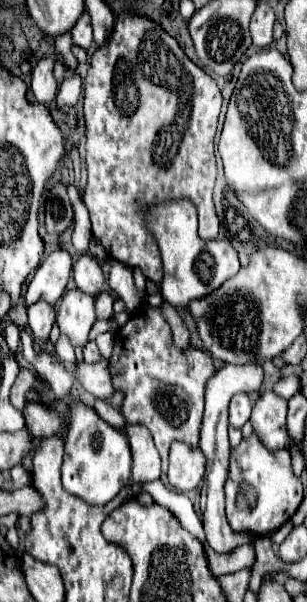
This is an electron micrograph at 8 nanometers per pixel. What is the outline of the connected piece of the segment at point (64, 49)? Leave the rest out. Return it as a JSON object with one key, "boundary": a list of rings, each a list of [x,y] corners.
{"boundary":[[[66,32],[66,34],[62,34],[62,36],[56,38],[56,48],[58,48],[60,56],[64,58],[64,62],[70,66],[70,70],[74,70],[74,68],[76,68],[76,58],[74,58],[72,52],[70,52],[70,48],[72,48],[70,32]]]}

